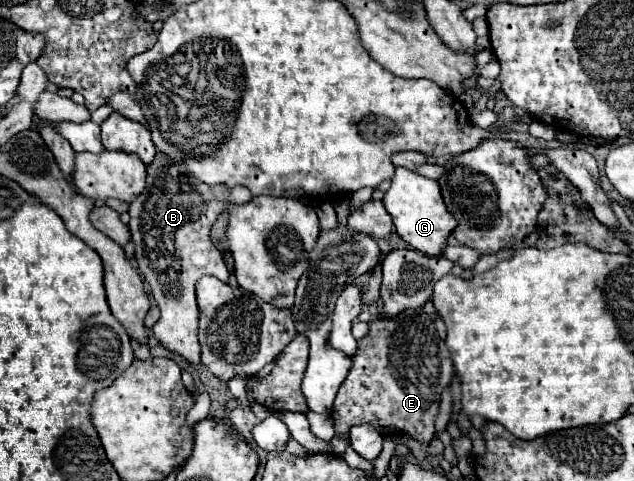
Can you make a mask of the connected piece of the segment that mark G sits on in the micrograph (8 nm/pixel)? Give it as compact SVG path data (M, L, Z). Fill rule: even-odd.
M395 169L393 181L391 181L391 189L385 193L385 209L389 211L389 215L393 217L395 229L399 233L399 237L411 245L415 251L421 251L427 257L441 257L443 249L447 247L447 239L453 233L453 229L457 227L457 219L447 211L443 197L441 197L441 189L439 183L435 179L417 175L409 169Z

